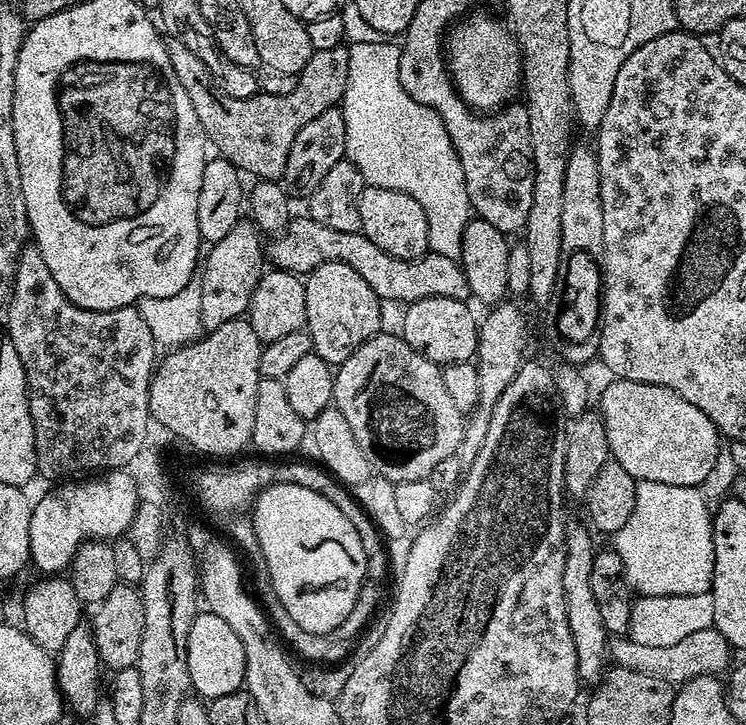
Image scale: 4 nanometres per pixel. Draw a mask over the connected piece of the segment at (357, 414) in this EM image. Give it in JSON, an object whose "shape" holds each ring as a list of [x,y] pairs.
{"shape":[[[384,330],[377,335],[371,336],[366,342],[362,342],[362,346],[358,346],[358,350],[354,350],[354,354],[350,354],[350,358],[346,358],[346,362],[342,362],[335,369],[332,381],[332,399],[335,408],[342,410],[342,415],[346,417],[346,423],[349,424],[350,430],[354,430],[354,438],[358,438],[358,446],[362,446],[362,450],[366,454],[368,461],[372,464],[373,469],[395,485],[402,482],[418,482],[419,480],[428,479],[428,476],[434,470],[434,466],[438,466],[438,462],[442,462],[445,458],[450,458],[459,453],[460,444],[464,441],[466,416],[465,413],[458,410],[458,406],[454,406],[454,402],[446,390],[446,382],[444,381],[444,373],[441,365],[428,360],[422,354],[418,354],[418,350],[411,348],[405,342],[403,335],[400,334],[391,336],[387,330]]]}

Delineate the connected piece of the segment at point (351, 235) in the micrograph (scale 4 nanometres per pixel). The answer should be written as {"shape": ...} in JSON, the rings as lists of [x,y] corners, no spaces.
{"shape":[[[311,218],[303,219],[293,219],[283,234],[273,235],[269,239],[272,241],[267,241],[266,260],[272,268],[280,268],[284,272],[307,274],[326,262],[342,262],[346,266],[350,266],[350,270],[362,274],[366,286],[370,286],[370,290],[374,290],[374,294],[379,296],[381,301],[397,300],[400,306],[413,304],[422,298],[454,298],[462,301],[469,299],[470,293],[466,282],[466,274],[461,270],[459,260],[442,258],[442,254],[431,250],[425,256],[419,256],[416,260],[394,258],[390,254],[378,250],[378,246],[374,246],[374,242],[370,242],[370,238],[366,238],[361,231],[330,230],[330,226],[322,226],[322,222]]]}

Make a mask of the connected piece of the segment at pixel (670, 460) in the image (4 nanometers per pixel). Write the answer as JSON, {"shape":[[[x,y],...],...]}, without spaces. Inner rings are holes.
{"shape":[[[619,378],[611,381],[604,388],[600,396],[598,411],[602,422],[606,426],[606,442],[611,459],[624,466],[626,474],[630,474],[636,481],[666,482],[666,486],[690,486],[695,488],[703,485],[703,480],[716,468],[716,459],[722,456],[722,437],[716,423],[694,402],[686,402],[682,394],[670,390],[666,386],[634,382]]]}

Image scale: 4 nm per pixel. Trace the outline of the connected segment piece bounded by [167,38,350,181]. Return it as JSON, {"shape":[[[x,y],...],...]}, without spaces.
{"shape":[[[172,38],[167,41],[167,45],[170,66],[174,66],[174,74],[178,78],[178,82],[182,82],[182,90],[186,90],[190,102],[194,105],[194,114],[198,114],[198,122],[202,122],[202,130],[208,136],[209,145],[213,149],[216,147],[215,151],[230,161],[235,168],[240,169],[241,173],[248,175],[249,172],[256,180],[279,181],[286,170],[286,158],[290,158],[290,146],[294,146],[294,138],[298,138],[298,130],[302,130],[302,126],[306,126],[306,122],[314,122],[314,118],[318,118],[318,114],[337,107],[344,99],[346,74],[350,66],[348,48],[344,44],[334,46],[334,50],[313,51],[310,62],[306,62],[306,66],[295,77],[296,89],[293,92],[279,96],[276,92],[260,90],[256,95],[245,100],[230,98],[226,94],[222,94],[222,90],[218,90],[210,70],[206,70],[202,58],[198,58],[198,54],[194,54],[194,50],[190,50],[190,46],[186,46],[186,42]]]}

